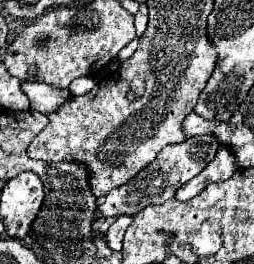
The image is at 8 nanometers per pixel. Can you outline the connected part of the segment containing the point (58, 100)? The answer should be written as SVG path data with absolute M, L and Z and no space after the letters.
M22 83L22 89L30 97L32 109L40 113L58 111L72 97L70 89L56 89L44 83Z

